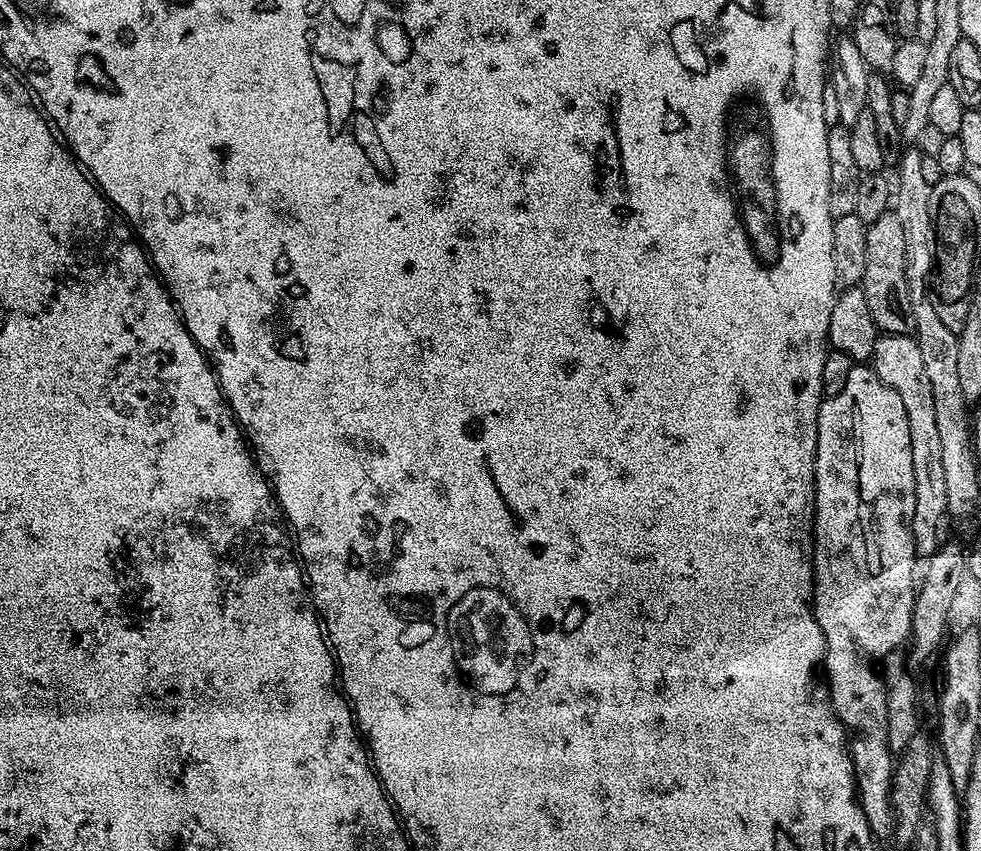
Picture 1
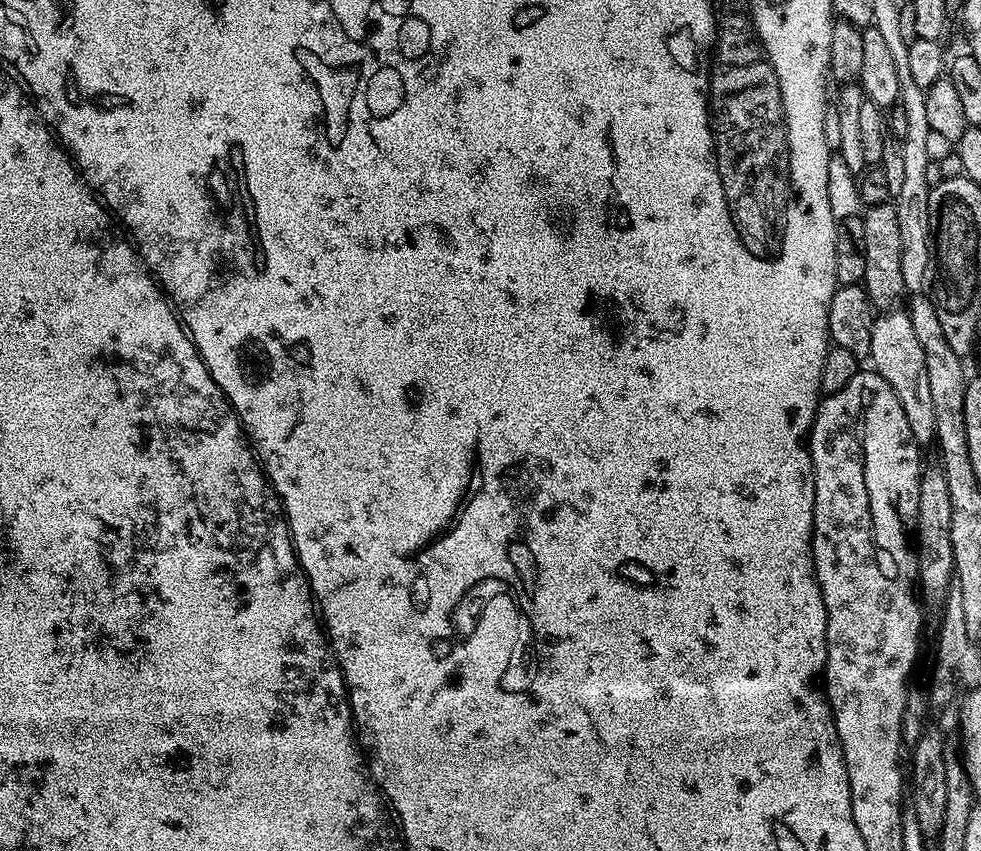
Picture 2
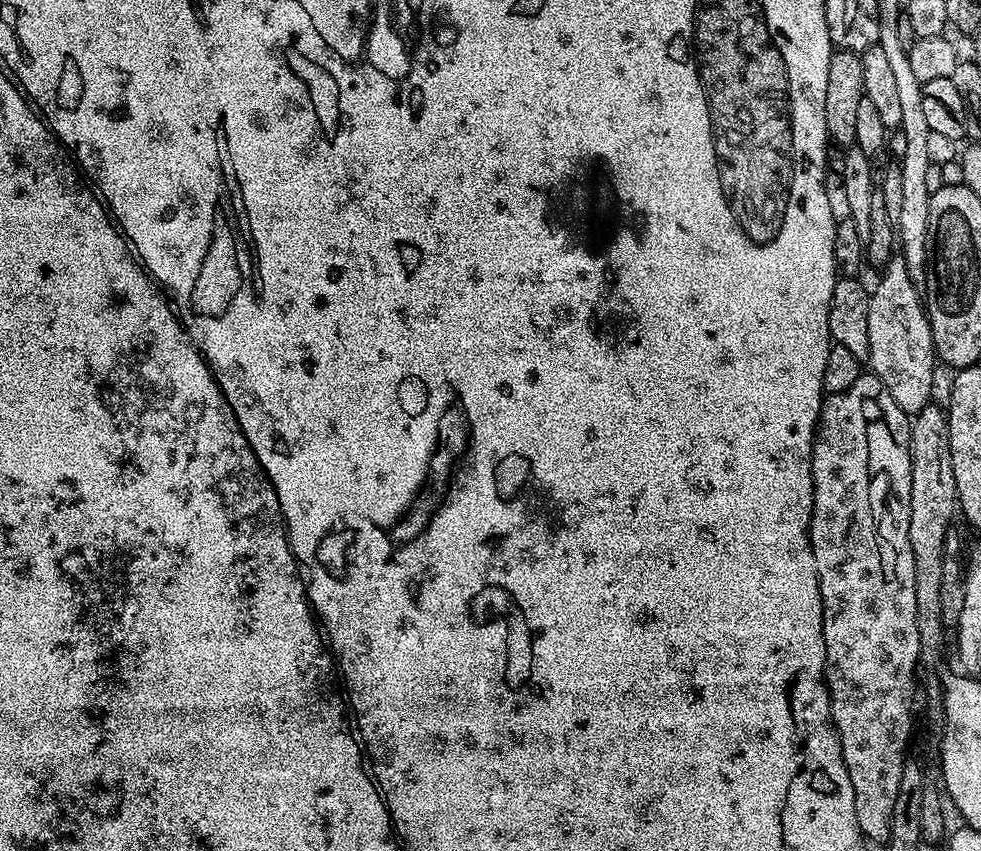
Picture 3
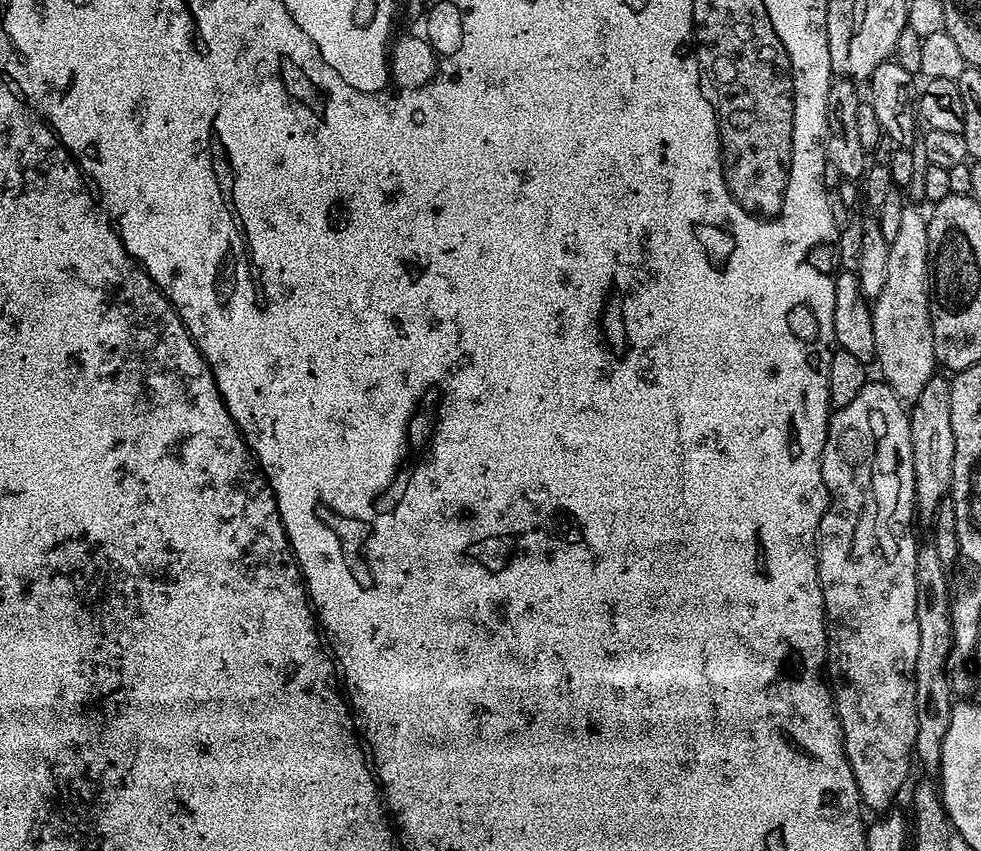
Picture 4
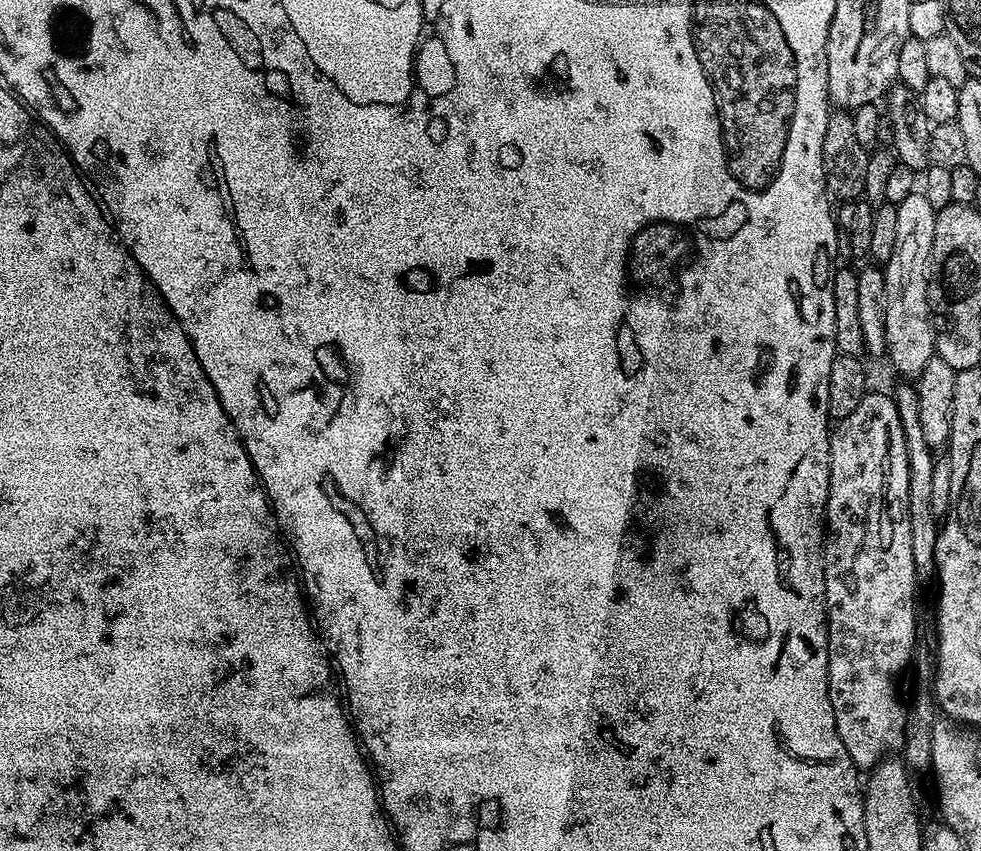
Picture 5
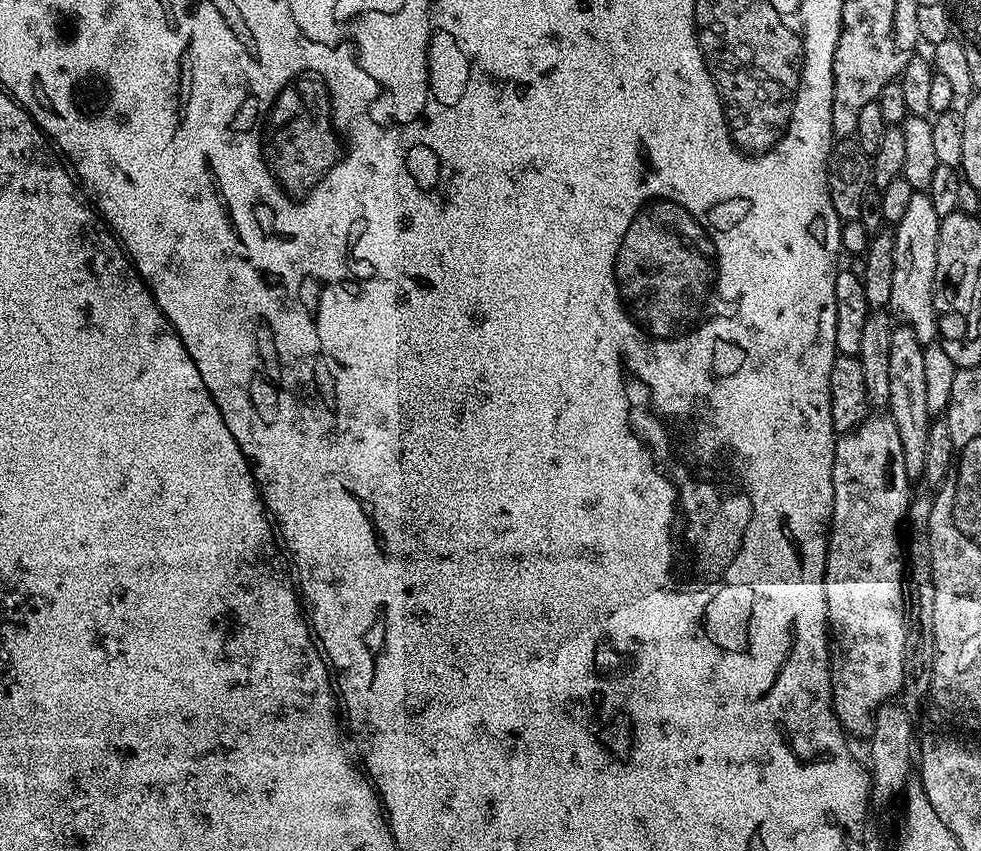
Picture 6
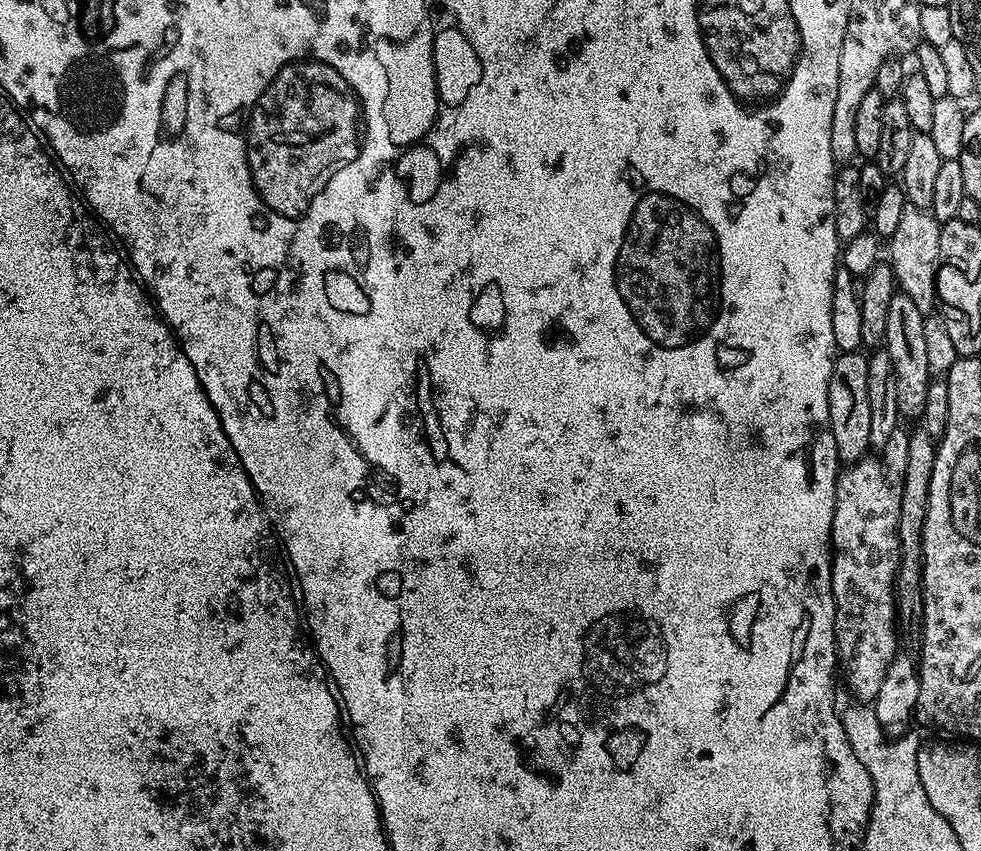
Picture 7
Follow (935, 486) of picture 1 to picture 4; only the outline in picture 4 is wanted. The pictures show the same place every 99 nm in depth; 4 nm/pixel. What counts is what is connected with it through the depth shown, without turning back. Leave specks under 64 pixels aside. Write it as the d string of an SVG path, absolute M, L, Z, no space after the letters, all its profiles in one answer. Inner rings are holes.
M912 206L902 210L898 235L888 245L886 286L872 304L875 363L880 364L883 383L894 390L902 402L911 402L922 394L926 382L937 371L930 307L930 261L928 259L928 218Z

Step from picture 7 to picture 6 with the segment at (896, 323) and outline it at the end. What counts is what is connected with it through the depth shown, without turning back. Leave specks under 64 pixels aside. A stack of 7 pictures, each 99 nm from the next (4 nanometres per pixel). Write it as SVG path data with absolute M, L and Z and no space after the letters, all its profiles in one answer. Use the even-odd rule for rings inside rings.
M905 324L893 327L889 353L889 399L887 413L897 427L901 439L903 465L909 481L919 481L924 474L927 439L932 413L927 405L926 373L923 368L924 347L911 327Z

